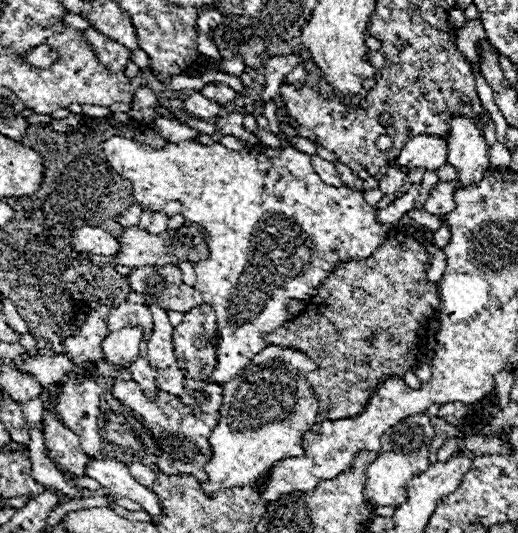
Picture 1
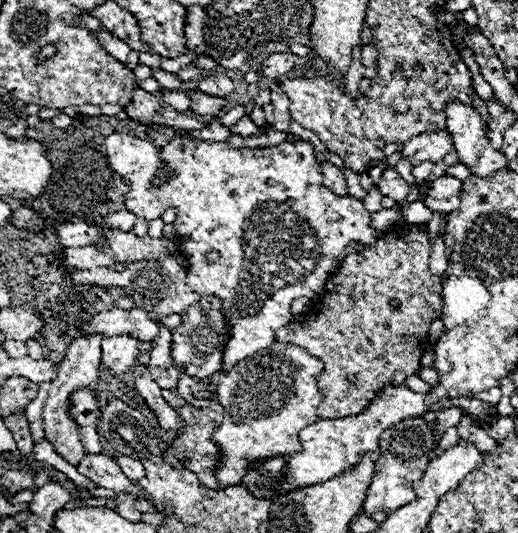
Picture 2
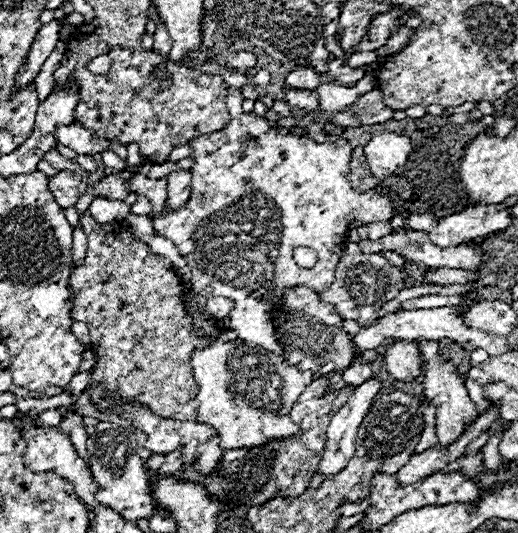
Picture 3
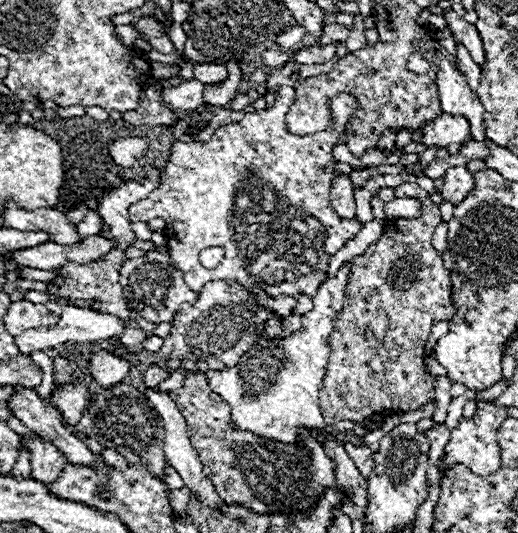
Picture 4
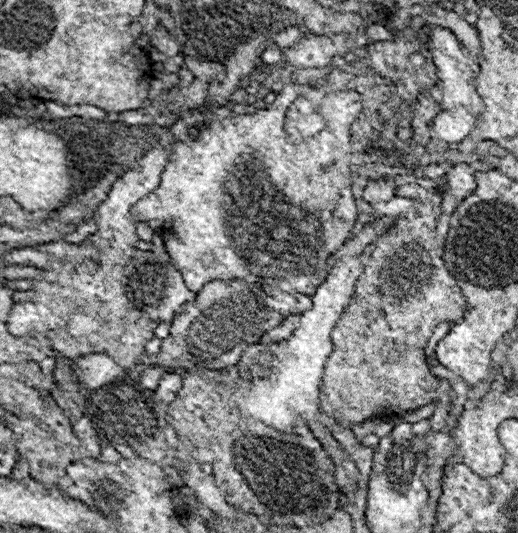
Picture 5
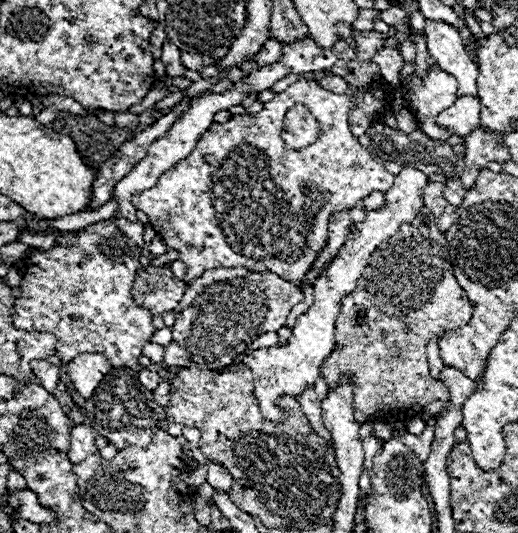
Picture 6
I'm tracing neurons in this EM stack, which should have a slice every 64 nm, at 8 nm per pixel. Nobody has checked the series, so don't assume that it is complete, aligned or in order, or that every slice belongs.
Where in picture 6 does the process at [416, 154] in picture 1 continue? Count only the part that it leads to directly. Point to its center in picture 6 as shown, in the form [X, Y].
[464, 116]

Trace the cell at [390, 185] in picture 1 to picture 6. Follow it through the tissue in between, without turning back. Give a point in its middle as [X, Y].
[408, 294]

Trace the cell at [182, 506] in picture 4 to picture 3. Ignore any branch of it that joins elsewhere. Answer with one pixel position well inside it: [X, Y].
[348, 510]

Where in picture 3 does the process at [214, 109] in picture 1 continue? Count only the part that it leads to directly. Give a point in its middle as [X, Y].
[307, 100]

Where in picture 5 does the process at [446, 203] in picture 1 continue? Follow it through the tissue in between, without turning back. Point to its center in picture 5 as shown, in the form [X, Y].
[461, 179]

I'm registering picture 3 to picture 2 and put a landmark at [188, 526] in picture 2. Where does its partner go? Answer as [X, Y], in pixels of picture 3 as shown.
[329, 526]

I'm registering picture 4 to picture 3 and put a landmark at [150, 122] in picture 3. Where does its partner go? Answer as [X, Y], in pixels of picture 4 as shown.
[367, 122]

